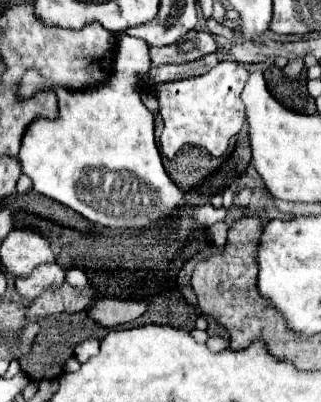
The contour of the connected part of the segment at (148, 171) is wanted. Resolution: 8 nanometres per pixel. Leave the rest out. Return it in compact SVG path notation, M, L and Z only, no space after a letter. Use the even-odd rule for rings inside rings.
M121 34L117 46L115 46L115 62L111 62L111 78L107 84L91 86L87 90L61 90L59 86L51 86L47 78L43 78L37 70L27 70L27 74L21 78L17 98L27 100L33 98L39 90L55 90L55 96L59 100L59 110L55 120L47 118L37 118L31 122L31 126L23 134L21 150L19 150L19 164L21 172L33 180L33 190L53 198L81 216L85 216L91 222L97 222L101 226L111 226L111 228L139 228L149 224L151 220L163 218L163 216L175 216L177 226L173 228L173 240L185 242L195 228L209 228L221 220L227 218L225 208L213 208L211 204L205 206L181 206L183 190L177 188L171 178L167 176L163 164L161 164L161 154L155 144L153 136L153 112L149 112L143 102L141 102L141 78L149 72L151 60L147 52L147 42ZM139 182L147 182L151 186L151 202L149 206L141 206L141 216L107 216L103 210L111 210L117 206L119 198L127 200L127 194L139 194Z

